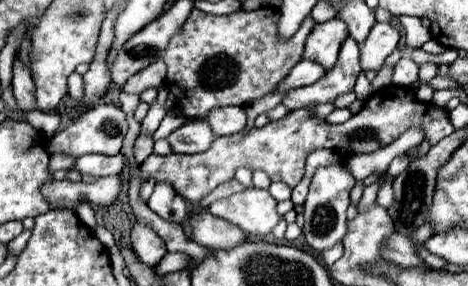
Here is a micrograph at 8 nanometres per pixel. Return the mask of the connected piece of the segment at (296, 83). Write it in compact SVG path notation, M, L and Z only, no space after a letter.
M300 60L292 70L290 74L284 78L284 82L280 82L276 86L274 92L288 92L292 88L300 88L300 86L308 86L310 82L316 82L326 70L314 62L304 62Z

